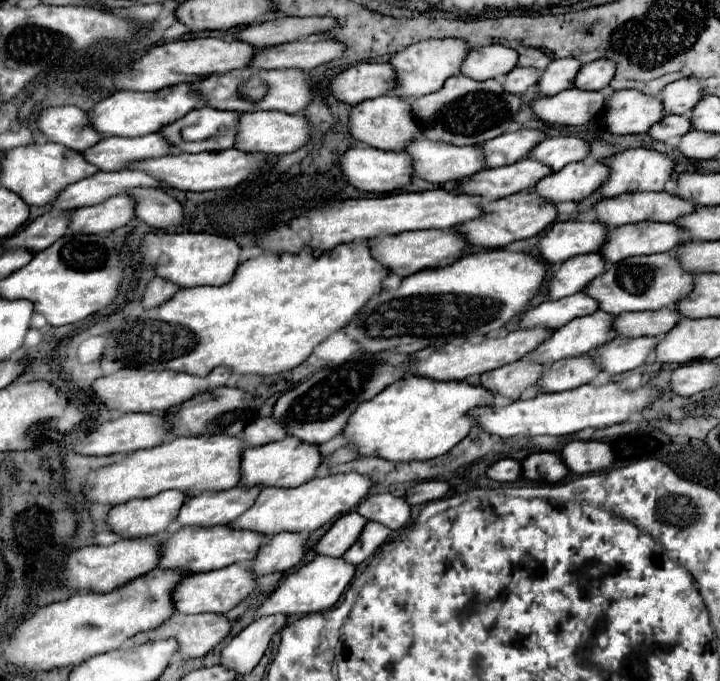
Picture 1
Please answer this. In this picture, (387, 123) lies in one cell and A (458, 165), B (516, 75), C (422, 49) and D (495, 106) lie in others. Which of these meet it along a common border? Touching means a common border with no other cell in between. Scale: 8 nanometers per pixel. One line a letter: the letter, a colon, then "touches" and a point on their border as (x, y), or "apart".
A: touches (411, 140)
B: apart
C: touches (400, 97)
D: touches (414, 117)

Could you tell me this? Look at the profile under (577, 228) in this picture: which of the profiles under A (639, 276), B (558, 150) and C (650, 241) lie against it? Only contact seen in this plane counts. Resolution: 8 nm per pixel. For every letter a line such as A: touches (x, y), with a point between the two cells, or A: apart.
A: apart
B: apart
C: touches (605, 239)

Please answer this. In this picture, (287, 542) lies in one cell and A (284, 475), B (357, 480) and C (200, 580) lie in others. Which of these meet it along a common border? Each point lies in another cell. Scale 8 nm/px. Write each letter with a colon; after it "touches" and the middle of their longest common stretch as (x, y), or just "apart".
A: apart
B: touches (288, 532)
C: touches (250, 570)

